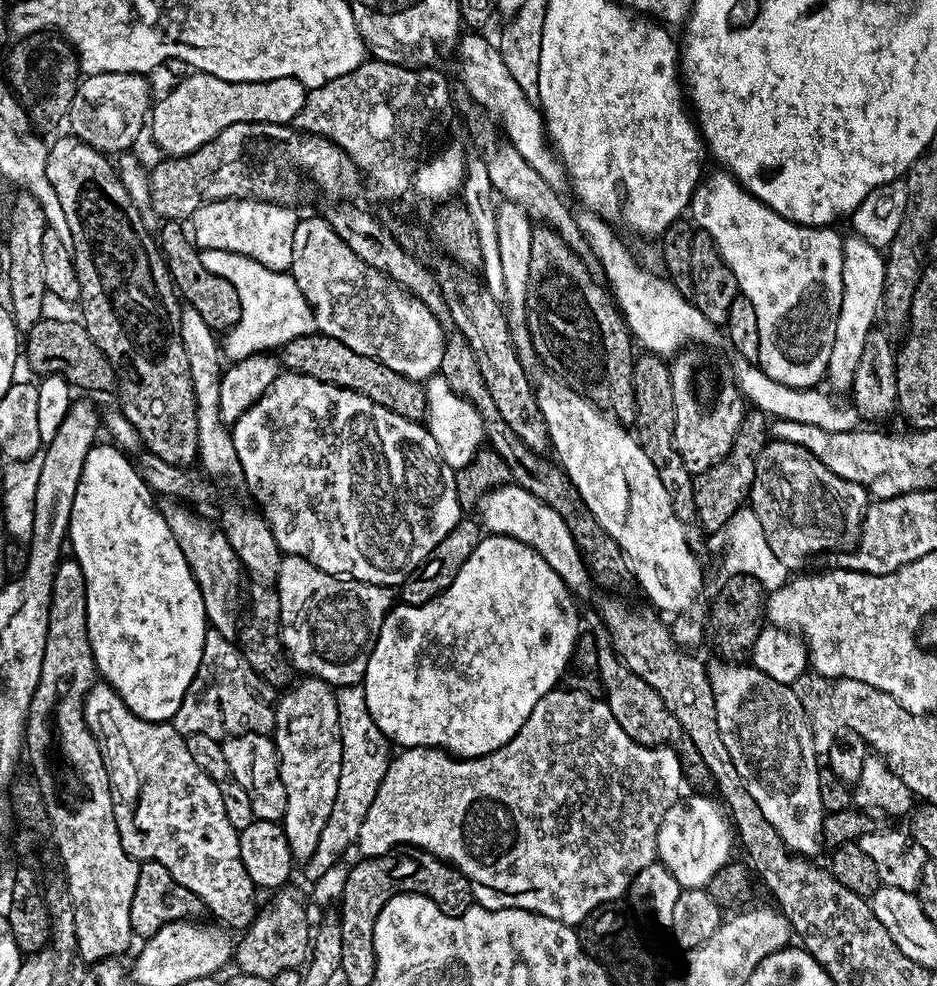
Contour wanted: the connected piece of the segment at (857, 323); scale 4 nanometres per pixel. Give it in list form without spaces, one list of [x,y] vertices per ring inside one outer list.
[[[848,234],[842,240],[842,306],[834,326],[834,346],[830,346],[830,358],[826,373],[827,383],[832,383],[831,391],[847,393],[854,382],[854,366],[862,354],[868,333],[873,331],[875,320],[884,299],[884,262],[881,249],[875,248],[862,237]]]

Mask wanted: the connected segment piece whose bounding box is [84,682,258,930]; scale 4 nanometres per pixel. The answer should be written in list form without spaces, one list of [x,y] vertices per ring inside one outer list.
[[[103,682],[93,684],[85,696],[84,718],[104,755],[104,765],[108,767],[108,780],[112,783],[112,813],[118,826],[122,850],[126,850],[126,854],[133,856],[137,862],[162,862],[162,866],[170,870],[178,883],[198,894],[205,909],[213,912],[217,921],[237,930],[247,928],[256,919],[258,903],[251,896],[251,892],[254,892],[252,879],[242,866],[240,833],[226,816],[218,784],[194,762],[185,737],[171,722],[159,724],[138,718],[138,714],[134,714],[126,702],[122,702],[120,695]]]

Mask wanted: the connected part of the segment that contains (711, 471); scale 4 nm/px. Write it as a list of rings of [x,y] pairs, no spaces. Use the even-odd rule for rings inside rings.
[[[757,410],[745,411],[744,421],[738,426],[738,434],[734,438],[731,450],[705,472],[698,472],[693,475],[695,523],[705,533],[719,533],[728,519],[740,508],[745,507],[754,482],[756,455],[764,449],[766,443],[764,432],[766,436],[765,414]]]

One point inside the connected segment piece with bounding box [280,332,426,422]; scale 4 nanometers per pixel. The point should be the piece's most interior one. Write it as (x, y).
(315, 355)

